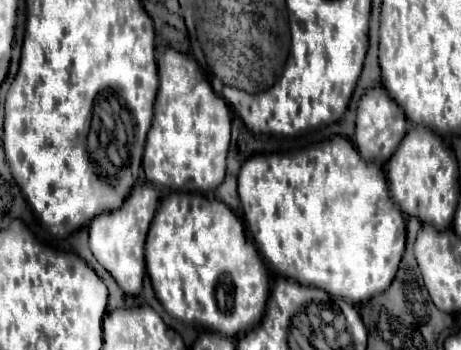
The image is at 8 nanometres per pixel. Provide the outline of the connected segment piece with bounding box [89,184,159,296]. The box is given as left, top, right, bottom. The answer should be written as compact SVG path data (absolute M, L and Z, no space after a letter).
M137 184L121 204L121 208L113 212L105 212L95 216L89 222L89 246L101 266L111 272L111 276L119 282L125 294L139 294L143 276L145 276L145 258L143 258L143 244L149 230L149 222L153 220L155 208L159 202L159 194L151 184Z

